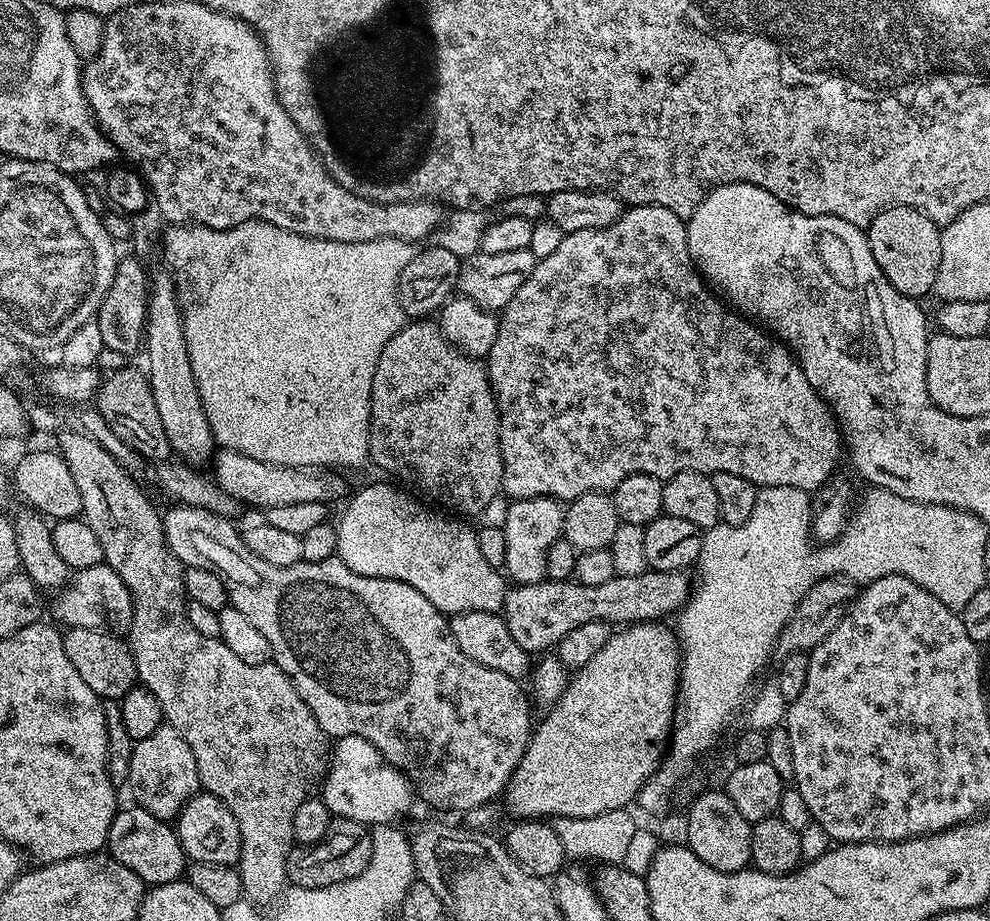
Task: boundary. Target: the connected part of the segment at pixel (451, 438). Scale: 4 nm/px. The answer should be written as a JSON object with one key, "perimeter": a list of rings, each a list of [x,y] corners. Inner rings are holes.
{"perimeter":[[[420,318],[415,322],[405,323],[403,328],[398,330],[398,334],[394,334],[394,338],[390,338],[390,342],[386,342],[386,346],[382,350],[382,354],[378,358],[378,366],[374,370],[374,382],[372,383],[372,405],[370,406],[370,414],[368,415],[368,454],[371,463],[376,463],[378,467],[384,472],[389,472],[392,476],[397,476],[400,480],[405,480],[408,484],[417,484],[422,491],[428,496],[433,496],[440,504],[445,504],[448,508],[453,508],[453,513],[464,514],[460,512],[480,512],[492,499],[495,498],[496,492],[501,491],[502,485],[500,479],[502,478],[502,470],[504,469],[504,463],[500,457],[500,439],[498,438],[498,426],[500,425],[500,412],[496,408],[496,396],[492,392],[492,383],[488,381],[488,370],[487,367],[477,357],[469,356],[466,352],[461,352],[455,344],[452,344],[444,335],[440,333],[439,327],[435,323],[429,322],[427,319]]]}

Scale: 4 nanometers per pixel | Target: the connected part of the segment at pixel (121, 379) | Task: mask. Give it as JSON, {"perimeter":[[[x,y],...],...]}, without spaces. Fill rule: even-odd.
{"perimeter":[[[129,370],[109,371],[103,377],[100,385],[100,392],[97,394],[94,404],[100,409],[100,413],[104,416],[104,420],[113,428],[115,432],[120,433],[122,442],[130,445],[136,451],[137,457],[144,456],[151,462],[164,462],[173,455],[170,446],[170,438],[166,438],[166,434],[159,430],[153,432],[139,432],[136,428],[148,428],[159,425],[160,415],[154,407],[154,398],[152,397],[152,387],[148,385],[147,375],[136,372],[128,372]]]}

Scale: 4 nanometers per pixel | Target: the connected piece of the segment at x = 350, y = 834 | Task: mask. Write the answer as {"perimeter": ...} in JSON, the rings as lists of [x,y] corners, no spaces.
{"perimeter":[[[333,819],[324,839],[311,846],[293,847],[289,852],[286,862],[287,883],[297,888],[325,888],[346,882],[366,870],[371,853],[372,838],[365,825],[353,820]]]}

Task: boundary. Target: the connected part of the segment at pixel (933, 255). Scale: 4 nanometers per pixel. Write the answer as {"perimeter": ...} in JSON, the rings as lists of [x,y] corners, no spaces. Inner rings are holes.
{"perimeter":[[[899,206],[884,208],[872,219],[866,235],[874,262],[878,262],[882,274],[892,283],[894,290],[903,296],[921,298],[935,289],[944,262],[944,237],[941,225],[935,224],[925,212]]]}

